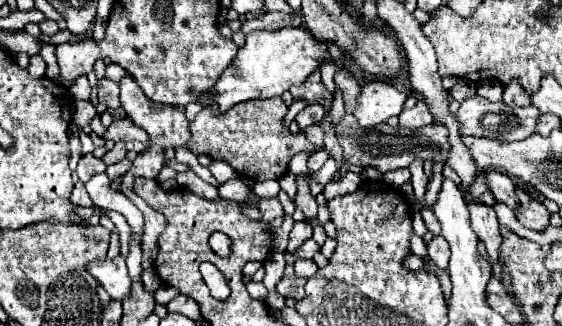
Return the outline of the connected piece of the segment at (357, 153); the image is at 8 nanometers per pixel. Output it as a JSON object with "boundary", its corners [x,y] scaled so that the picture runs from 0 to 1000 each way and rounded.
{"boundary":[[[601,218],[594,230],[594,255],[605,267],[609,291],[612,291],[612,322],[616,322],[616,359],[598,383],[598,420],[601,439],[612,457],[612,488],[623,506],[637,506],[637,512],[665,512],[676,531],[690,531],[712,512],[726,512],[737,488],[751,488],[758,494],[762,482],[769,494],[794,494],[801,439],[794,426],[794,396],[786,383],[758,383],[751,396],[730,402],[730,396],[712,396],[712,390],[694,390],[687,377],[669,383],[665,396],[651,396],[644,383],[637,383],[637,365],[630,359],[630,334],[637,328],[637,285],[641,285],[641,261],[633,255],[633,242],[619,224],[619,218]]]}

